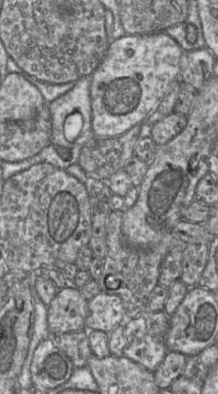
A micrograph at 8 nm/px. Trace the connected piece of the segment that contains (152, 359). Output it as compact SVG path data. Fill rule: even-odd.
M148 309L126 320L123 323L126 339L123 355L154 372L168 352L166 336L169 318L164 310L152 312Z

